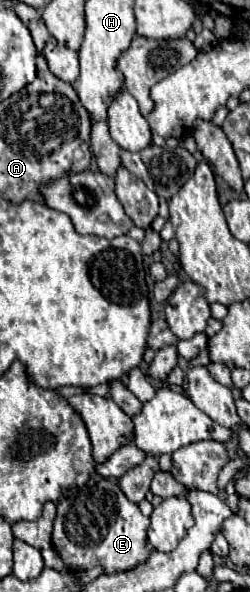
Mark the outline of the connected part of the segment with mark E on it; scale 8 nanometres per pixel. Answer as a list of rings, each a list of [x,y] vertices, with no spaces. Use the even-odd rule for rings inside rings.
[[[101,479],[101,483],[89,485],[73,497],[59,499],[53,545],[67,567],[91,569],[101,565],[107,573],[119,573],[143,563],[151,555],[153,547],[147,541],[147,529],[149,517],[123,495],[115,481]]]

